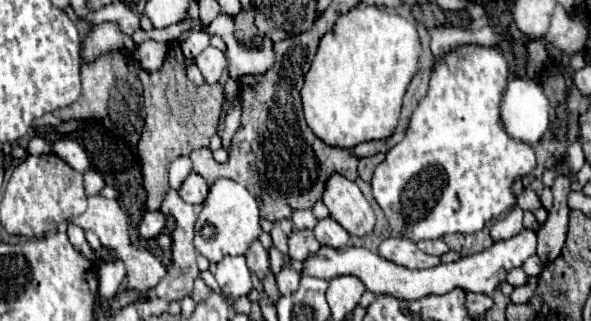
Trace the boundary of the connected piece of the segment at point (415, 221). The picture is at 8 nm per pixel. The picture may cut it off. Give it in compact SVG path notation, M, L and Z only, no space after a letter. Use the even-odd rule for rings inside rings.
M460 45L434 61L428 93L418 103L406 137L386 153L386 159L376 167L372 177L374 199L386 213L392 231L412 241L438 239L458 231L476 233L488 221L498 219L516 205L512 183L536 167L536 157L530 145L512 141L504 129L500 129L500 93L504 91L506 79L508 61L504 53L494 47Z

